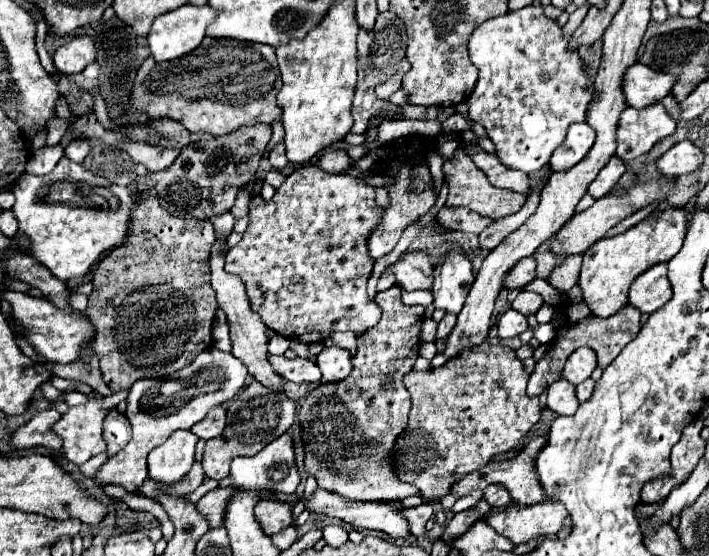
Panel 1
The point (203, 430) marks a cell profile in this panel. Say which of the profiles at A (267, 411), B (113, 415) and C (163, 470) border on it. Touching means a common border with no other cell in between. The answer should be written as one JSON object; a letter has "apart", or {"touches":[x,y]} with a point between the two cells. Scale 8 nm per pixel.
{"A":{"touches":[225,425]},"B":"apart","C":{"touches":[195,433]}}

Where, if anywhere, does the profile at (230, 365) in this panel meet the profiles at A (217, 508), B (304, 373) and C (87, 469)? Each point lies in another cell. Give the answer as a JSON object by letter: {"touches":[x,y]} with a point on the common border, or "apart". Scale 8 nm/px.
{"A":"apart","B":"apart","C":{"touches":[100,466]}}

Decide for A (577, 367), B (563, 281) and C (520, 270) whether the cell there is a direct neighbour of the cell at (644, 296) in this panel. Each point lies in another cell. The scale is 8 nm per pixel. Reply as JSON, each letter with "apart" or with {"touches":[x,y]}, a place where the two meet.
{"A":"apart","B":"apart","C":"apart"}

